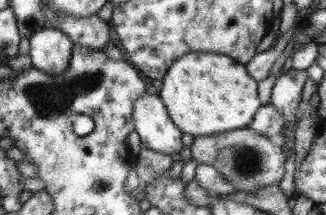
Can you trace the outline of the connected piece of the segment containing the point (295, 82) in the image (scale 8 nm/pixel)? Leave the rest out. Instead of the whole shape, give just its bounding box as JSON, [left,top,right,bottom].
[270,68,307,160]

